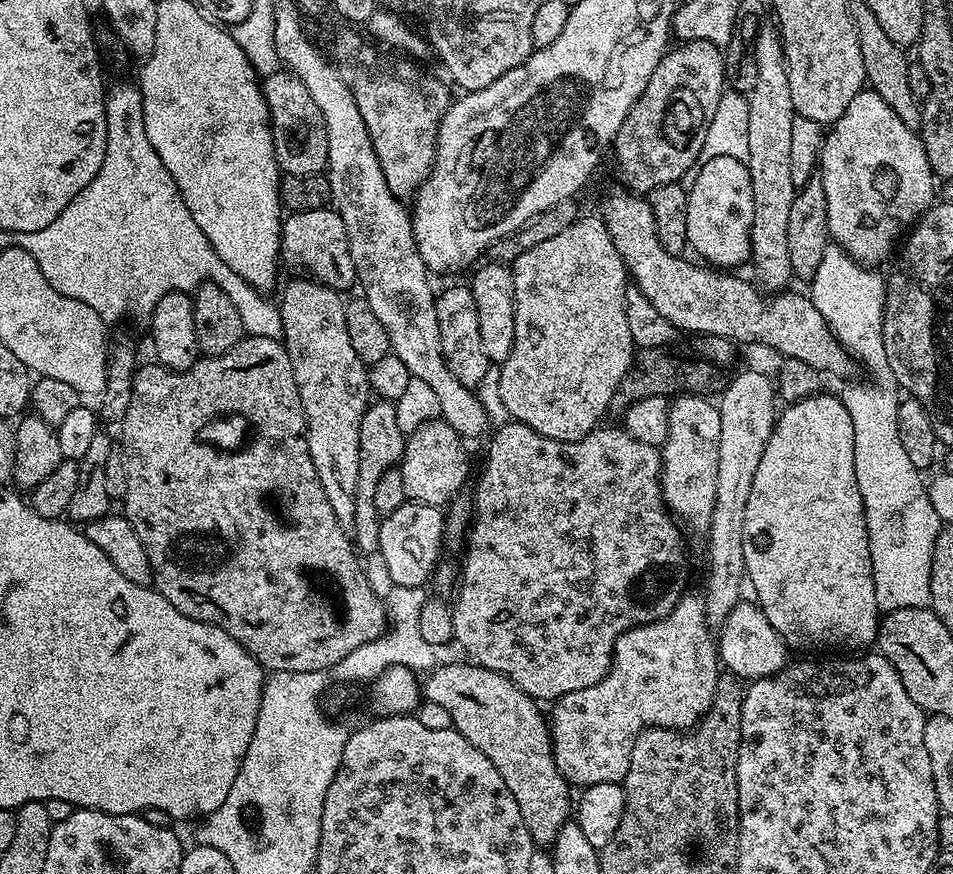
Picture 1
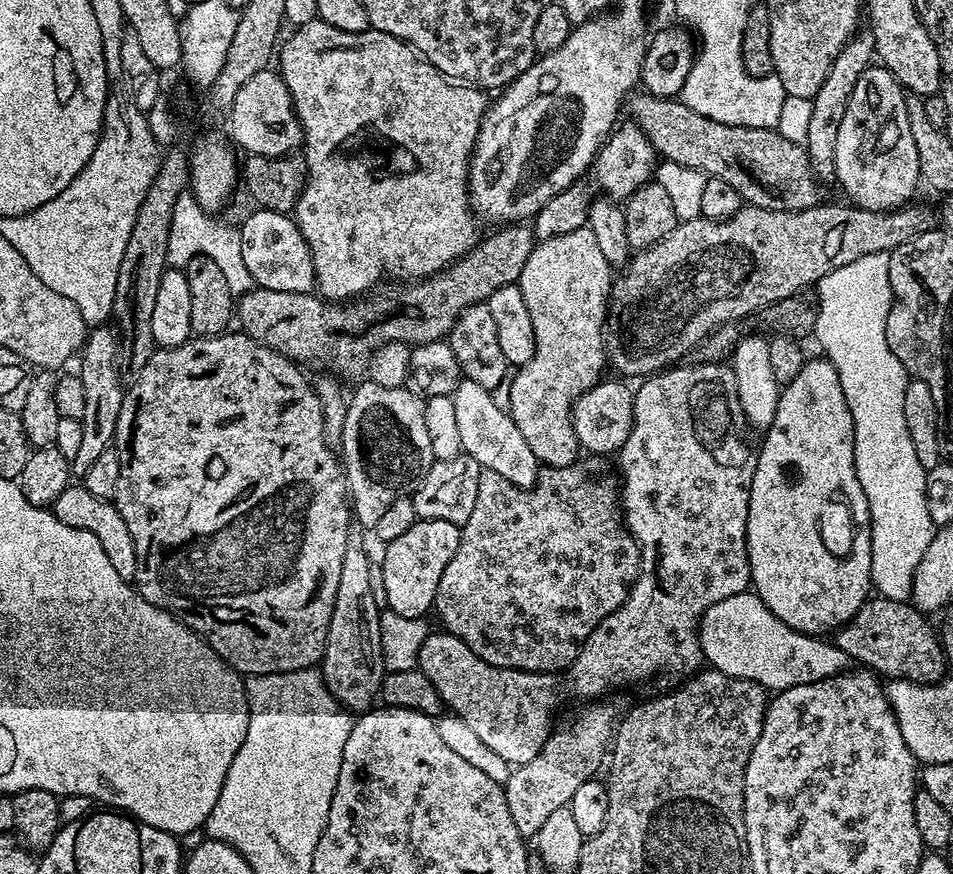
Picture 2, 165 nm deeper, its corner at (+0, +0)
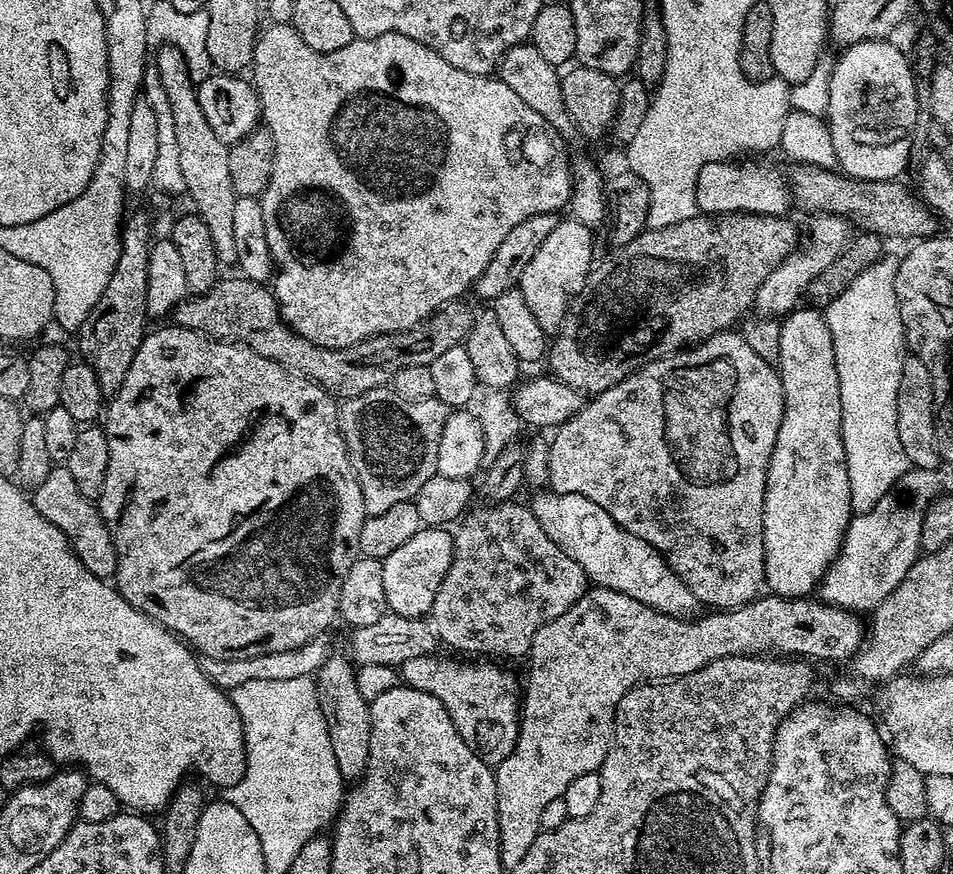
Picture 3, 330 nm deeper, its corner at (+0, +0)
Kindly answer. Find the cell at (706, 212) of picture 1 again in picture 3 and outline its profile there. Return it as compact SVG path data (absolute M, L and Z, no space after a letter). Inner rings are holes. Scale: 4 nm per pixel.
M731 159L702 166L697 176L697 206L704 214L726 216L729 212L753 212L755 216L784 216L792 204L785 173L772 164L736 164Z

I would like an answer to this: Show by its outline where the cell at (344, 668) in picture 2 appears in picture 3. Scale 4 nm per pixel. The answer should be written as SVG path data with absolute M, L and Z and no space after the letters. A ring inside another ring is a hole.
M328 655L325 664L315 672L318 706L322 706L322 718L326 718L326 730L330 734L330 747L338 761L338 770L345 781L355 782L363 776L370 758L370 701L362 698L356 681L356 668L347 655Z

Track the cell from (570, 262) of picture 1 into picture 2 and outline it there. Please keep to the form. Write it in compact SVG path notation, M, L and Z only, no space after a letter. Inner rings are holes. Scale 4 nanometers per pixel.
M586 226L570 230L570 234L558 234L549 240L539 241L530 258L526 258L526 266L522 266L518 283L526 301L526 310L530 310L530 322L534 322L536 349L534 358L519 365L507 385L506 411L512 417L514 426L522 430L522 438L526 438L530 450L534 450L534 458L541 465L565 468L577 463L579 456L576 455L581 455L582 449L572 425L572 407L579 396L600 383L600 371L606 368L604 333L613 279L613 265L606 262L606 254L602 254L594 238L594 230Z

